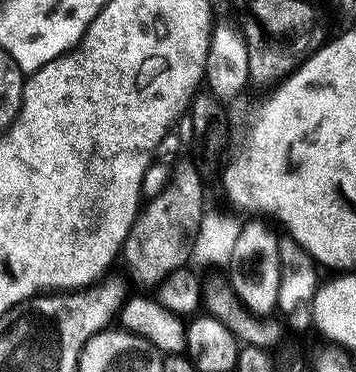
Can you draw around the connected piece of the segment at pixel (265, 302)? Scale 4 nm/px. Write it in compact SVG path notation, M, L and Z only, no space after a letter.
M261 220L246 221L240 230L231 258L225 267L228 287L253 317L270 317L277 308L277 290L280 276L280 239Z

